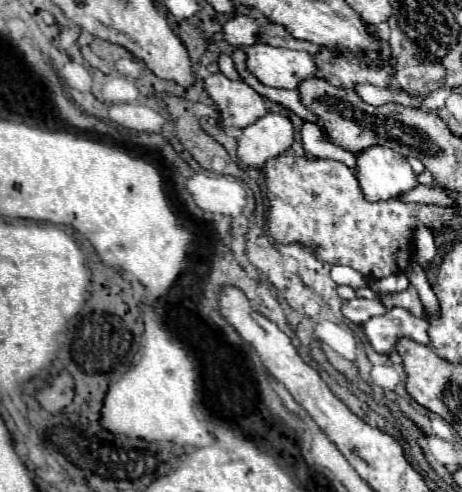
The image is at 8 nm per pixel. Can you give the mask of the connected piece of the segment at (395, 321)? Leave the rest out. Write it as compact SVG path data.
M392 308L382 316L374 316L362 328L372 348L380 354L392 354L398 338L412 338L420 344L430 344L426 332L428 322L424 318L416 318L404 308Z

